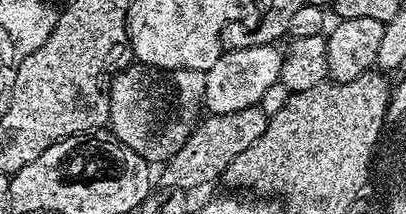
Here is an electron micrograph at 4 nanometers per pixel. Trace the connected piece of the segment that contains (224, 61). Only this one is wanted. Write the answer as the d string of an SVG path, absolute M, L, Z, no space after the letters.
M262 44L224 51L223 55L217 58L217 62L213 62L213 66L209 66L209 70L205 72L202 107L207 107L206 111L215 116L258 105L261 94L265 94L269 86L280 83L283 52L277 49L275 44Z

